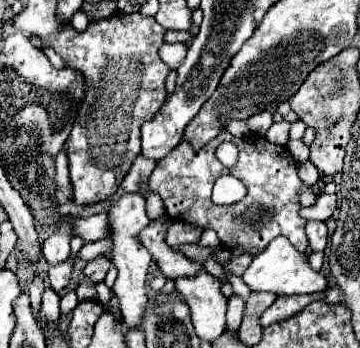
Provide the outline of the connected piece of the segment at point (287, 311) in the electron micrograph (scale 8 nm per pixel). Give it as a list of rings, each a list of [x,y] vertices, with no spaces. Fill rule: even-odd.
[[[323,292],[307,295],[279,296],[271,307],[267,307],[263,311],[259,323],[261,323],[261,327],[264,329],[269,327],[269,325],[273,325],[273,323],[277,323],[277,321],[285,321],[287,317],[297,314],[297,311],[301,311],[311,301],[323,299],[323,297]]]

